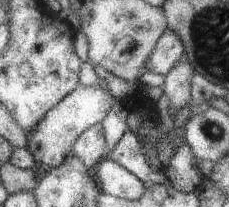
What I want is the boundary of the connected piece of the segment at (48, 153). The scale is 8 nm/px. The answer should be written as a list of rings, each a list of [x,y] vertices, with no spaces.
[[[84,85],[76,87],[67,97],[48,111],[45,119],[36,127],[36,130],[26,133],[26,148],[34,155],[35,161],[45,163],[52,168],[59,167],[66,159],[67,154],[72,151],[75,140],[89,127],[101,122],[114,101],[115,98],[111,96],[107,88]]]

